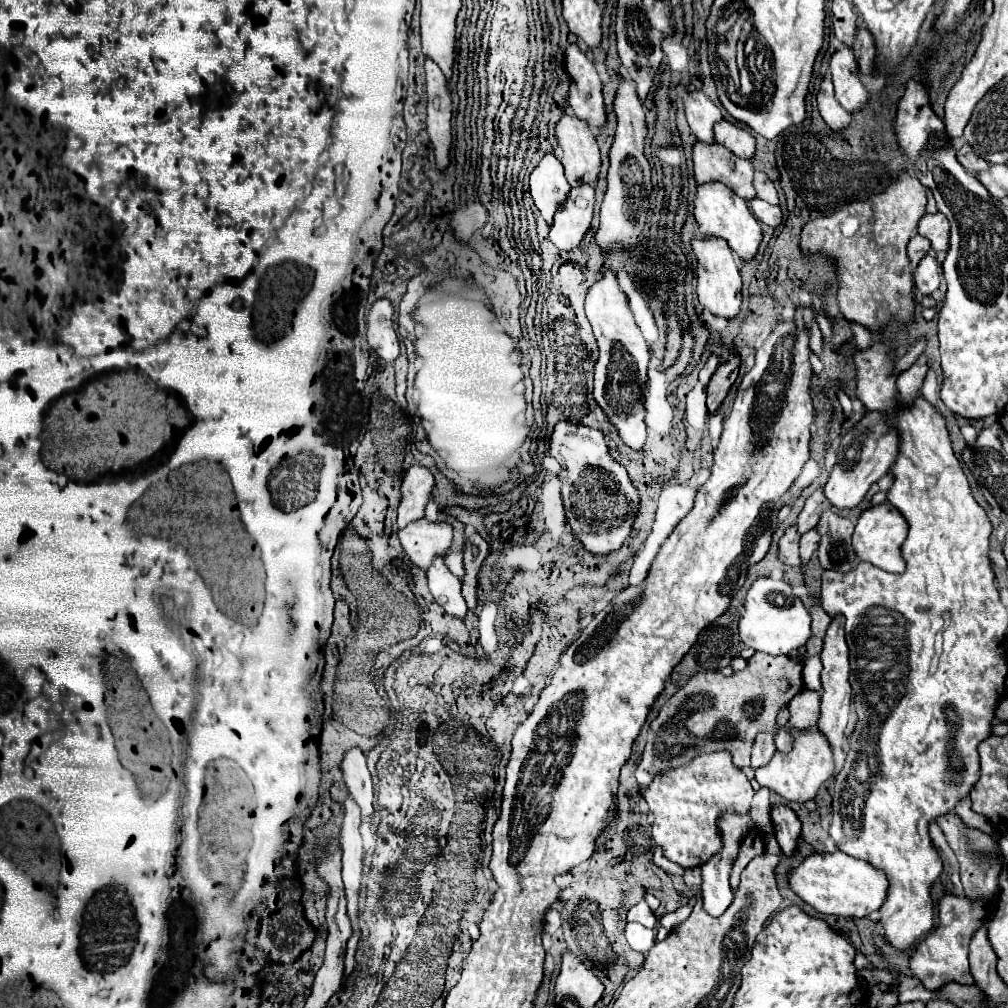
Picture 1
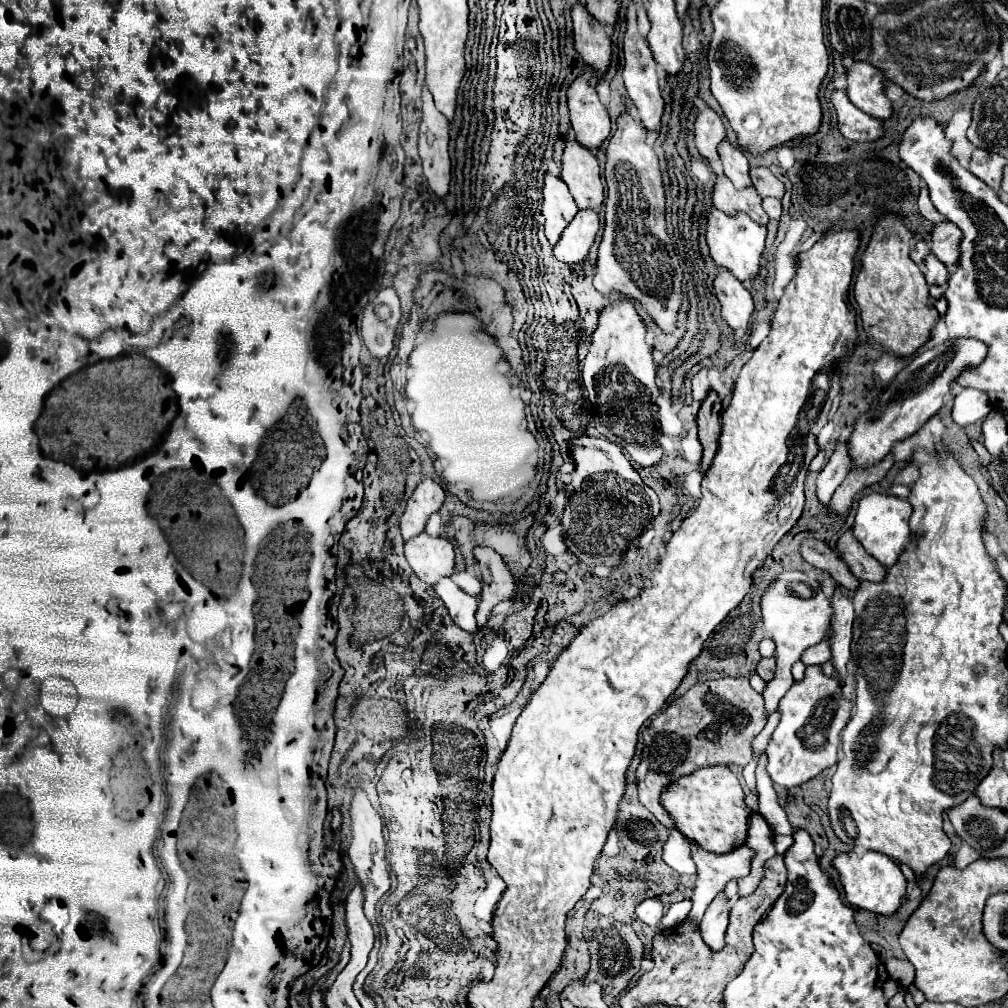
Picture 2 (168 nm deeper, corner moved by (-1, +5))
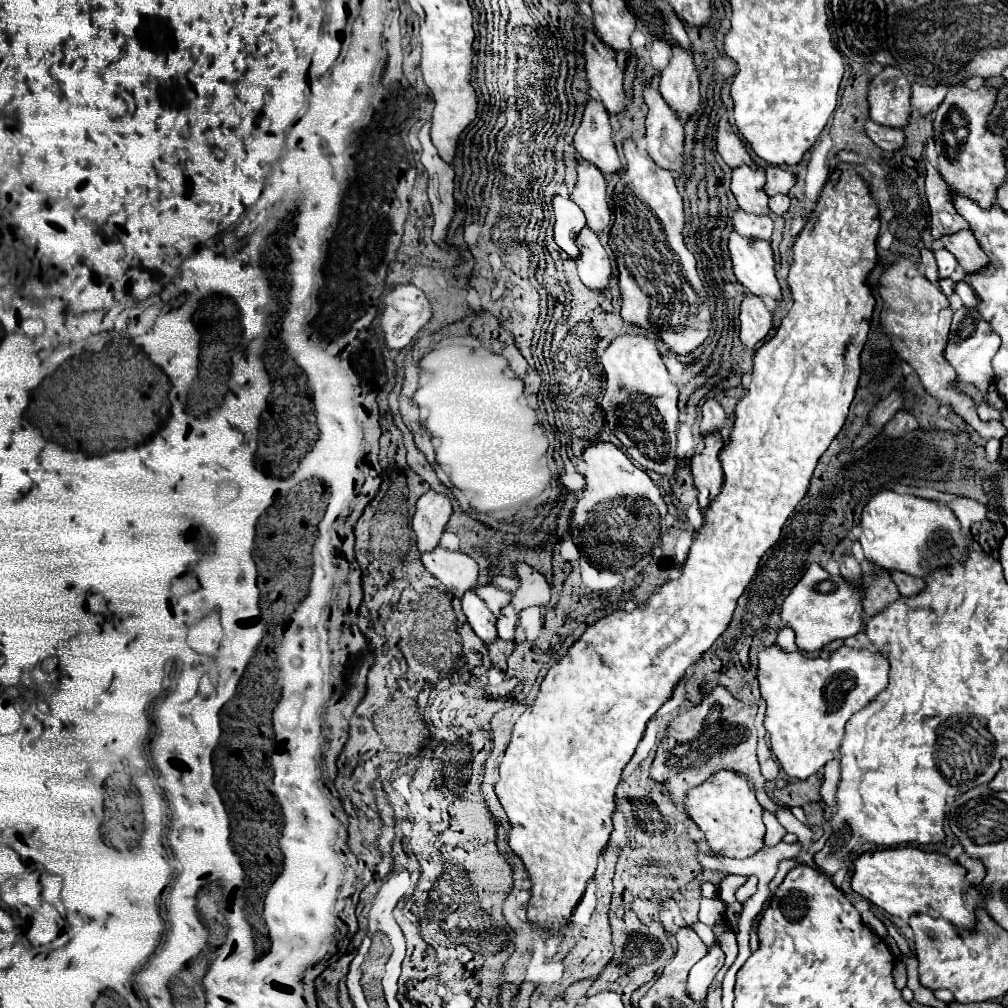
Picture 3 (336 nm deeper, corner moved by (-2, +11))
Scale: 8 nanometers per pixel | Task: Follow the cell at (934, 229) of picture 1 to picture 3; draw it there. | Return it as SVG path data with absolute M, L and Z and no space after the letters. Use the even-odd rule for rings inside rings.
M962 230L956 234L948 234L940 238L942 246L954 254L958 264L964 268L966 274L974 274L988 266L988 256L982 252L978 240L974 238L972 230Z

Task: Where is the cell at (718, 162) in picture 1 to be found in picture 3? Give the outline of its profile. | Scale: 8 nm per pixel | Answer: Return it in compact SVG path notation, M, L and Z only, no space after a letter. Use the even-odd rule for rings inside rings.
M736 210L732 222L734 222L734 230L740 236L770 242L770 236L772 236L772 218L770 216L756 216L756 214L746 214L744 210Z

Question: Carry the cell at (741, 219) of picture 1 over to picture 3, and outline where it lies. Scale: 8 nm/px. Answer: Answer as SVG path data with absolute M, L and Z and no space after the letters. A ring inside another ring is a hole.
M732 232L728 248L734 264L734 274L748 292L758 298L782 298L782 288L774 274L774 252L768 242L742 238L738 232Z

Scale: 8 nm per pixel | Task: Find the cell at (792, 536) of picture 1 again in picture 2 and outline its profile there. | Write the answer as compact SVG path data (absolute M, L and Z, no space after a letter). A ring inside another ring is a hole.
M805 538L801 544L799 544L799 554L801 558L815 566L817 570L825 572L827 576L831 576L839 586L847 588L847 590L853 590L857 586L857 578L849 572L849 568L837 558L835 552L831 552L831 548L821 542L821 540L815 540L815 538Z

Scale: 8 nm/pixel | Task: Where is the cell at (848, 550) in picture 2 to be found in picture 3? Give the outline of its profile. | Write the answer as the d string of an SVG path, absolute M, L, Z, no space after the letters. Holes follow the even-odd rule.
M892 572L892 580L896 582L902 596L916 596L926 586L922 578L914 578L904 572Z

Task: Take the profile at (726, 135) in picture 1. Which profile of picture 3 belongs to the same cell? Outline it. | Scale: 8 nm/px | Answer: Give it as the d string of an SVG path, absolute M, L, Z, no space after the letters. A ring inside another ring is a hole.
M748 166L734 168L732 174L732 194L738 206L748 214L770 214L768 194L764 192L766 176L762 170L752 170Z

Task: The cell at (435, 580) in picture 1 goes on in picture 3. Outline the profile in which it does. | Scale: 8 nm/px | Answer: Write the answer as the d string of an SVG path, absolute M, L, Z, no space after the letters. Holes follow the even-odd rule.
M466 592L462 598L462 610L468 616L470 626L474 628L474 632L478 634L478 638L484 644L490 644L498 638L498 630L496 630L496 616L488 610L488 606L476 596L476 592Z

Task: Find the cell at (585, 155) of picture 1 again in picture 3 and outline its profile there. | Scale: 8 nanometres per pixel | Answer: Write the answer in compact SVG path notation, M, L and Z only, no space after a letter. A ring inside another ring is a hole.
M586 162L578 164L578 184L572 194L572 200L582 208L590 230L602 232L610 224L606 180L596 166Z

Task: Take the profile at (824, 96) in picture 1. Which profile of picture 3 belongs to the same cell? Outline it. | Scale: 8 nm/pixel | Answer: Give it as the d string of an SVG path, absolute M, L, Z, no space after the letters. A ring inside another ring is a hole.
M872 120L866 122L866 134L872 138L876 146L880 146L886 152L898 152L904 144L904 130L894 130L888 126L882 128L880 124L874 124Z

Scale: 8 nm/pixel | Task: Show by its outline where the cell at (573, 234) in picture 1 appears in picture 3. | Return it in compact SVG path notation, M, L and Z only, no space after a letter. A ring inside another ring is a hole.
M588 226L580 232L578 244L580 244L580 258L576 258L576 266L580 280L598 294L606 292L610 288L610 276L612 276L610 256L606 254L598 236Z

